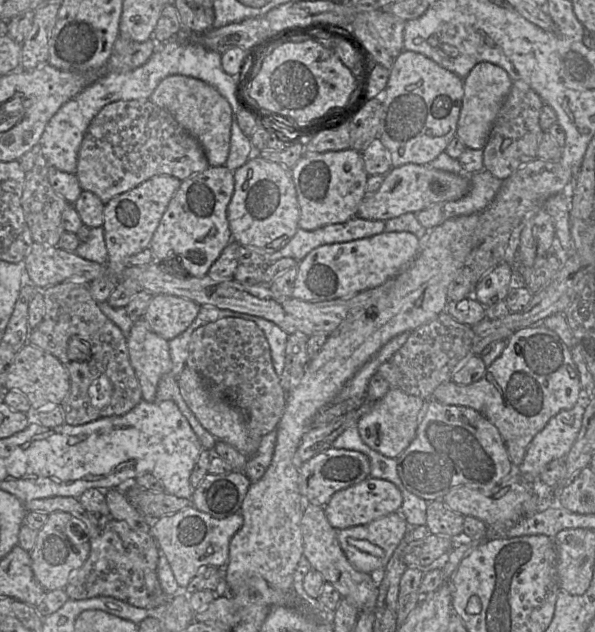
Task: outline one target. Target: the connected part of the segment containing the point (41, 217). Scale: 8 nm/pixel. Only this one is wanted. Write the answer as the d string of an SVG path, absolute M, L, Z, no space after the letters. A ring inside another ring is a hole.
M37 154L34 167L25 176L21 206L33 241L47 246L57 246L61 235L65 232L62 214L70 204L50 185L48 167L45 157L42 154Z

